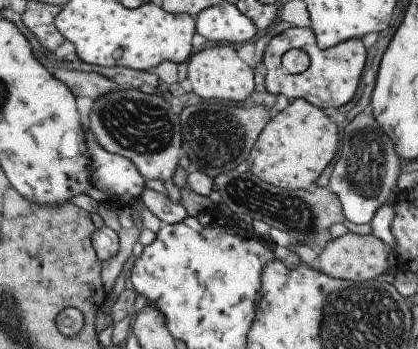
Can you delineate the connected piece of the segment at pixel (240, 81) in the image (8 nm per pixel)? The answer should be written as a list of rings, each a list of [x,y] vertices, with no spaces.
[[[212,44],[207,49],[203,49],[197,55],[192,55],[189,59],[187,65],[187,76],[189,81],[191,81],[191,87],[193,87],[193,92],[201,97],[203,100],[229,100],[233,103],[241,104],[247,103],[249,97],[255,89],[254,75],[255,70],[251,69],[245,61],[239,59],[239,55],[233,47],[224,44]]]

